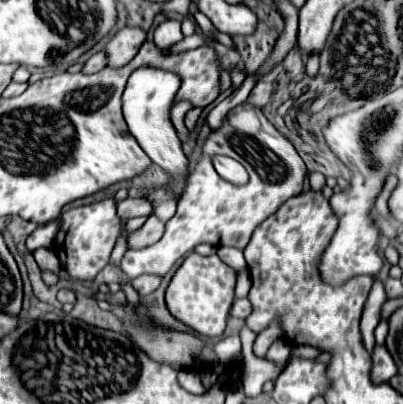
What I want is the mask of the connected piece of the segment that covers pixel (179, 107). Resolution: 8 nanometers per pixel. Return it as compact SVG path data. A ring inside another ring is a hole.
M180 101L176 103L172 108L171 121L180 137L189 134L189 131L184 124L184 118L186 113L191 108L193 108L193 105L188 101Z

